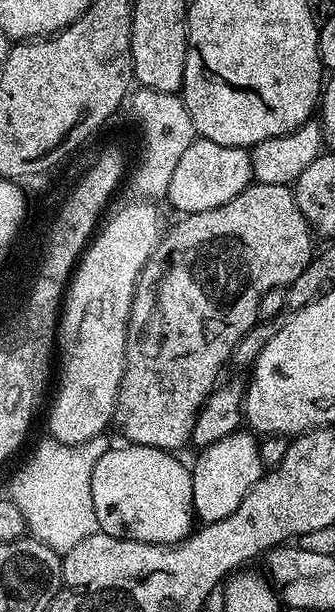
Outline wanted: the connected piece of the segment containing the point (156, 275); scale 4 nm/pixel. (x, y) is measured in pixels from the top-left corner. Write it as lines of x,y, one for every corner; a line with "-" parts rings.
253,183
245,187
241,193
234,195
230,203
222,203
222,207
214,207
210,211
198,211
179,218
176,226
169,228
164,236
160,238
160,246
152,253
143,272
140,273
140,280
136,282
136,294
132,300
132,310
128,316
128,346
124,356
124,374
116,400
116,411
114,414
115,428
120,428
125,442
133,445
145,445
165,451
180,451
192,440
192,432
196,417
205,405
205,401
211,395
212,390
221,380
220,368
229,364
235,345
239,343
244,335
256,326
260,317
260,300
266,291
274,287
286,287
311,263
314,256
312,249
312,237
314,230
308,220
302,215
302,211
296,202
296,194
287,185
275,185
274,183

